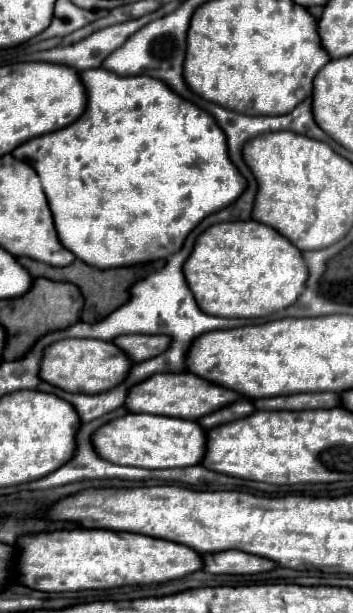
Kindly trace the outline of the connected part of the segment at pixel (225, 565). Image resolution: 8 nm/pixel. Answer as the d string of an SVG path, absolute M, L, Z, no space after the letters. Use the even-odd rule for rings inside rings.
M222 551L222 553L206 553L204 559L204 571L208 573L228 573L228 575L250 575L250 573L262 573L272 571L278 567L278 563L256 557L244 551Z

